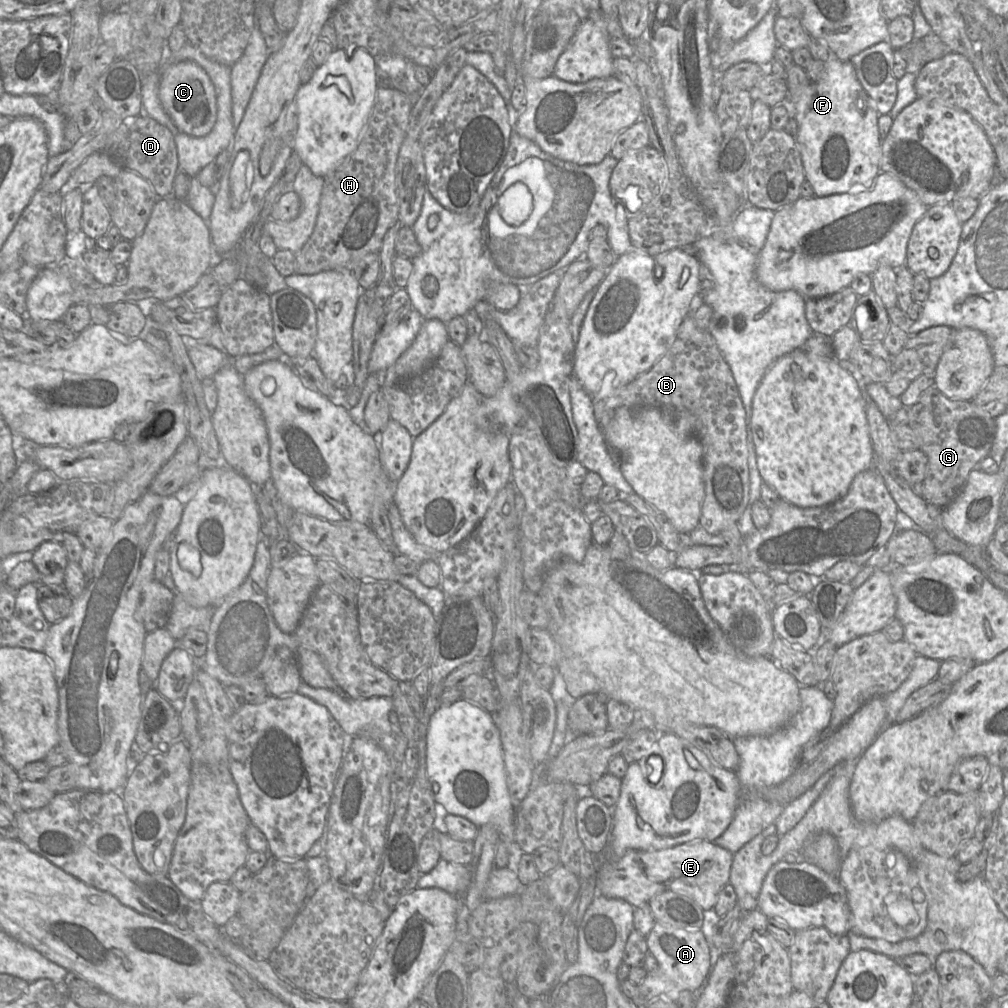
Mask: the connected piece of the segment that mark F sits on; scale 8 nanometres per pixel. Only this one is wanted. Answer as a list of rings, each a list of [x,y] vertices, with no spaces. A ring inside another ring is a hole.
[[[830,50],[822,78],[817,83],[801,87],[796,93],[789,93],[788,102],[795,118],[796,131],[793,135],[800,151],[805,178],[813,187],[815,196],[852,192],[874,183],[881,172],[881,138],[878,128],[880,114],[874,100],[857,79],[855,68],[850,61],[840,61]]]

